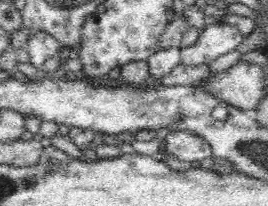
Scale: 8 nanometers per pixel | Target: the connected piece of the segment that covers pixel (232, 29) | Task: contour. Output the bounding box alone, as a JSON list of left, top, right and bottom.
[181,21,244,66]

